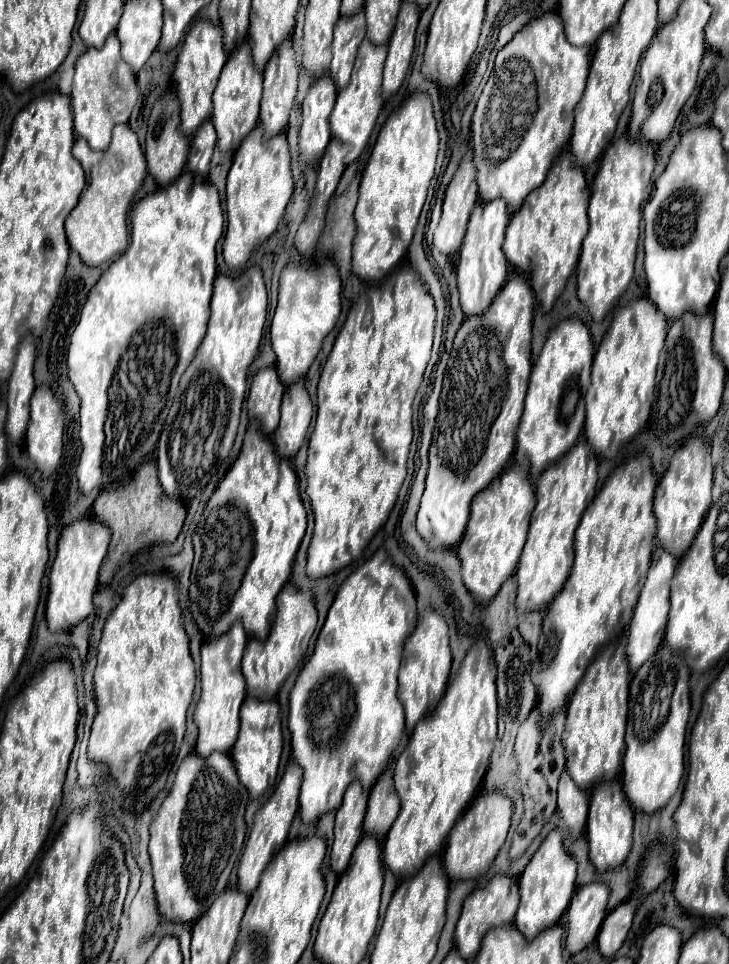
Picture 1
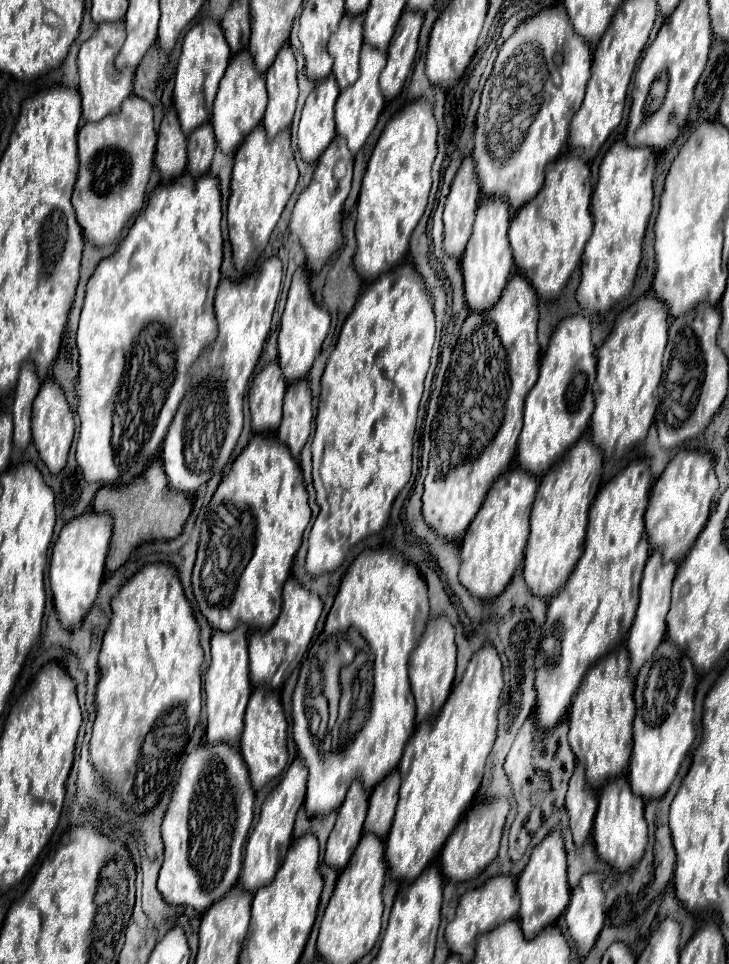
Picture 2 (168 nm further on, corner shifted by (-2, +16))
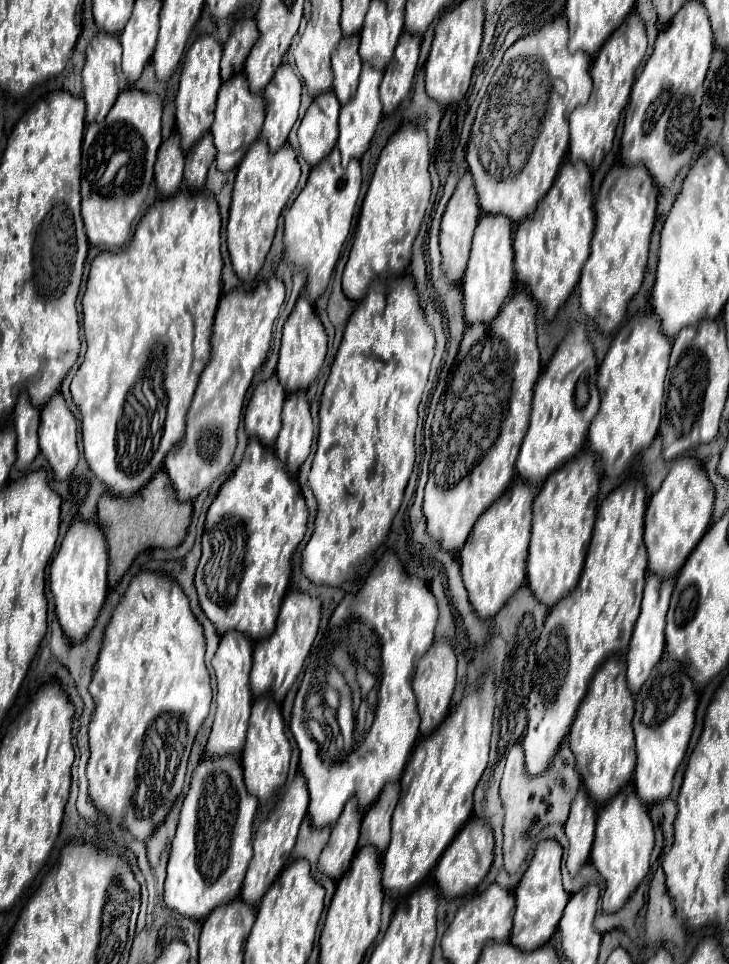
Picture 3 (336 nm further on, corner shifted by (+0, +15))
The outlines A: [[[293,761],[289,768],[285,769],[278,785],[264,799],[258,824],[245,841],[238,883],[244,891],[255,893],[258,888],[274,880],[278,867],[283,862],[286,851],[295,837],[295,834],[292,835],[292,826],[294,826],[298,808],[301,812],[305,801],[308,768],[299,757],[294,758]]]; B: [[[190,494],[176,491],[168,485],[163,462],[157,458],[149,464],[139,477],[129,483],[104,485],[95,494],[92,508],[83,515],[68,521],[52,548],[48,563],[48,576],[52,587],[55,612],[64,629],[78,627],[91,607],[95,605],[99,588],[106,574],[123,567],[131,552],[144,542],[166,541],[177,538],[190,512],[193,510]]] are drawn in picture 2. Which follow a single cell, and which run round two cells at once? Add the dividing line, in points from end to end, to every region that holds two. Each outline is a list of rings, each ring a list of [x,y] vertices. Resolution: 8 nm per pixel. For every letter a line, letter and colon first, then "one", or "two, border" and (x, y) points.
A: one
B: two, border (91, 508), (95, 511), (105, 511), (112, 519), (112, 533), (104, 563), (106, 573)

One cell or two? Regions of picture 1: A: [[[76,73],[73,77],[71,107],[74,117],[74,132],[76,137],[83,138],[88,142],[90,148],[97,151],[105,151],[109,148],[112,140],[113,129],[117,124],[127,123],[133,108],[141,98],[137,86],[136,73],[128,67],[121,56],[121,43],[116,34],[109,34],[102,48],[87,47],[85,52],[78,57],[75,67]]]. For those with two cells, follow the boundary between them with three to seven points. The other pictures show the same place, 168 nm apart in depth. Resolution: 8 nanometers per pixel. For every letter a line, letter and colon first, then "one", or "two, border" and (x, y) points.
A: one

